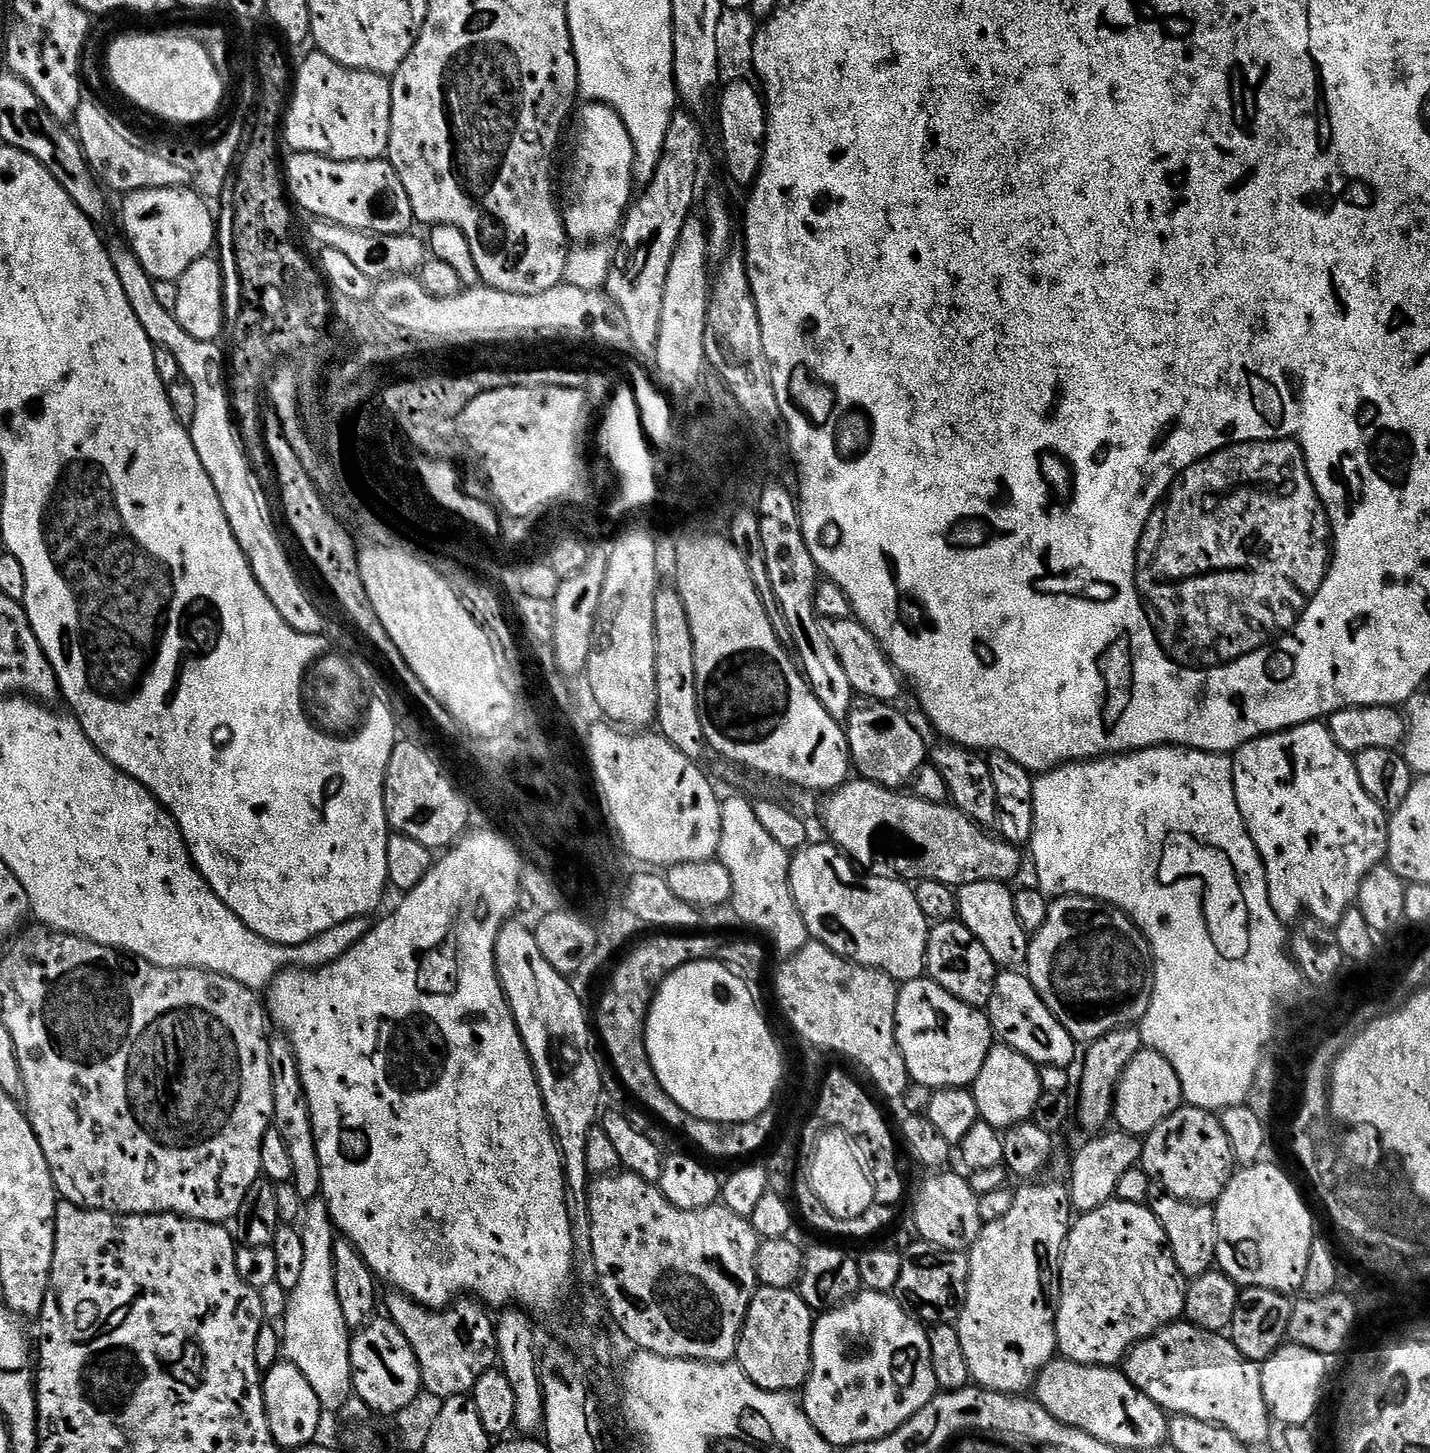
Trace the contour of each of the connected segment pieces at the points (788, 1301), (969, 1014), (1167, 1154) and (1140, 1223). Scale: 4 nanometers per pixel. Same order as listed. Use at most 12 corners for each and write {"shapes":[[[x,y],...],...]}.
{"shapes":[[[757,1287],[735,1359],[767,1392],[803,1389],[814,1312]],[[931,978],[896,994],[896,1041],[927,1090],[976,1083],[994,1033]],[[1181,1106],[1143,1137],[1149,1181],[1194,1204],[1234,1175],[1219,1115]],[[1112,1198],[1058,1260],[1056,1347],[1116,1366],[1184,1316],[1147,1203]]]}

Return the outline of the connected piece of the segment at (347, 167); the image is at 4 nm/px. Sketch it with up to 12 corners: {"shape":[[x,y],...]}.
{"shape":[[292,152],[286,188],[309,217],[377,236],[414,224],[387,159]]}

